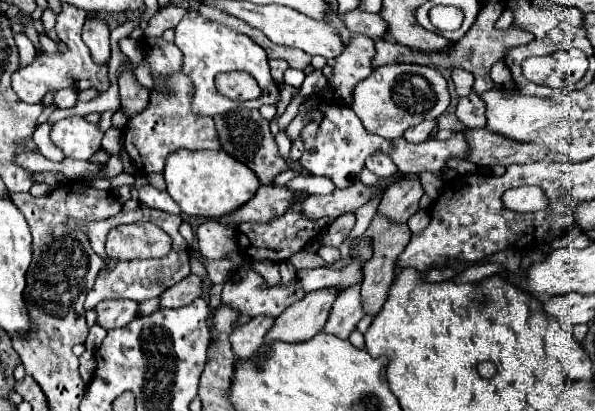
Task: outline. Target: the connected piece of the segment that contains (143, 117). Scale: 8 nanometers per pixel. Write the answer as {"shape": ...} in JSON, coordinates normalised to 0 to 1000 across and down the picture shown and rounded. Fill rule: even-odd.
{"shape":[[[292,178],[286,187],[282,212],[292,217],[292,226],[276,236],[266,226],[255,231],[249,265],[232,275],[212,299],[208,363],[239,421],[272,421],[279,382],[299,363],[316,363],[316,367],[370,363],[356,285],[336,285],[319,270],[316,221],[326,221],[326,202],[319,202],[319,187],[309,178]]]}

